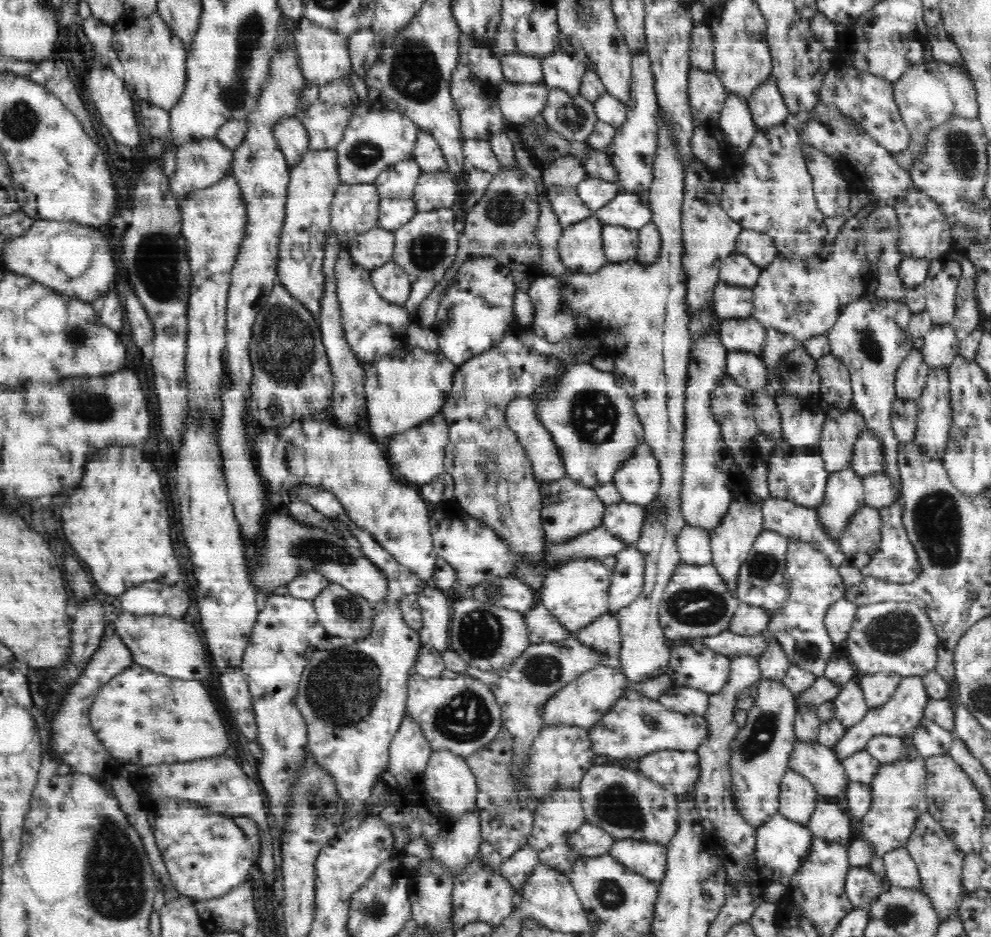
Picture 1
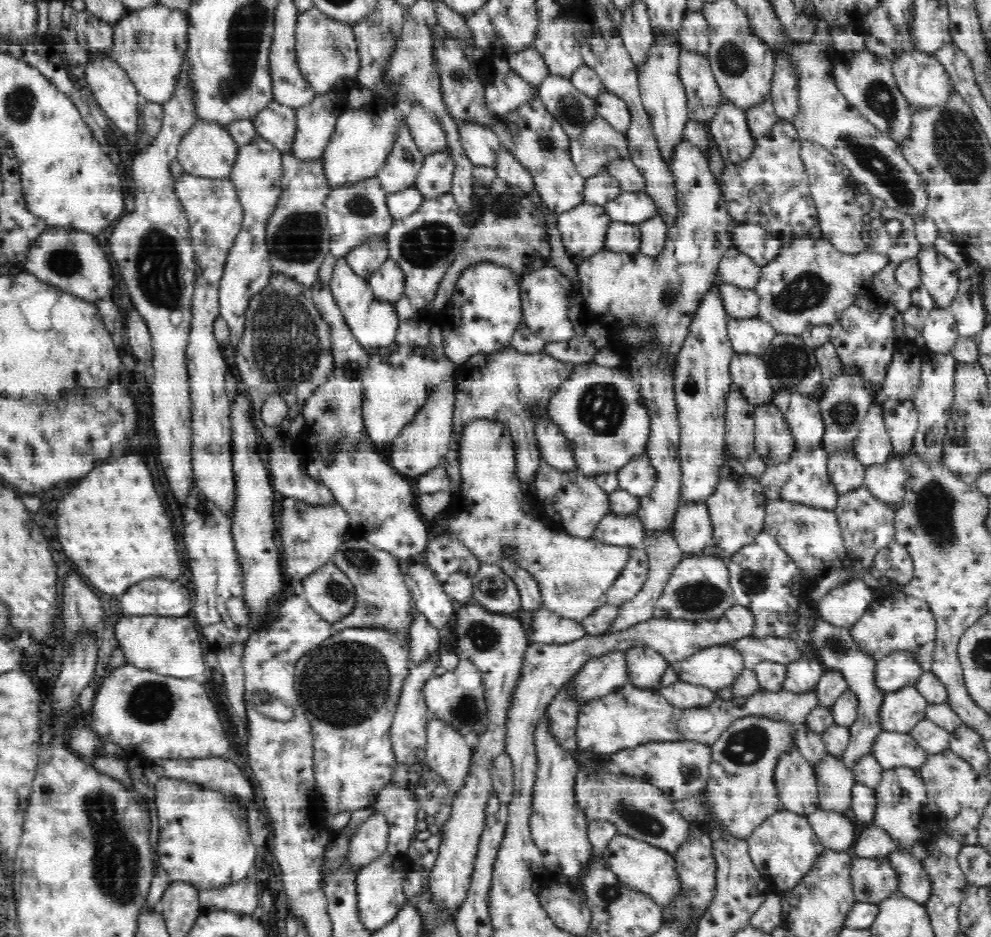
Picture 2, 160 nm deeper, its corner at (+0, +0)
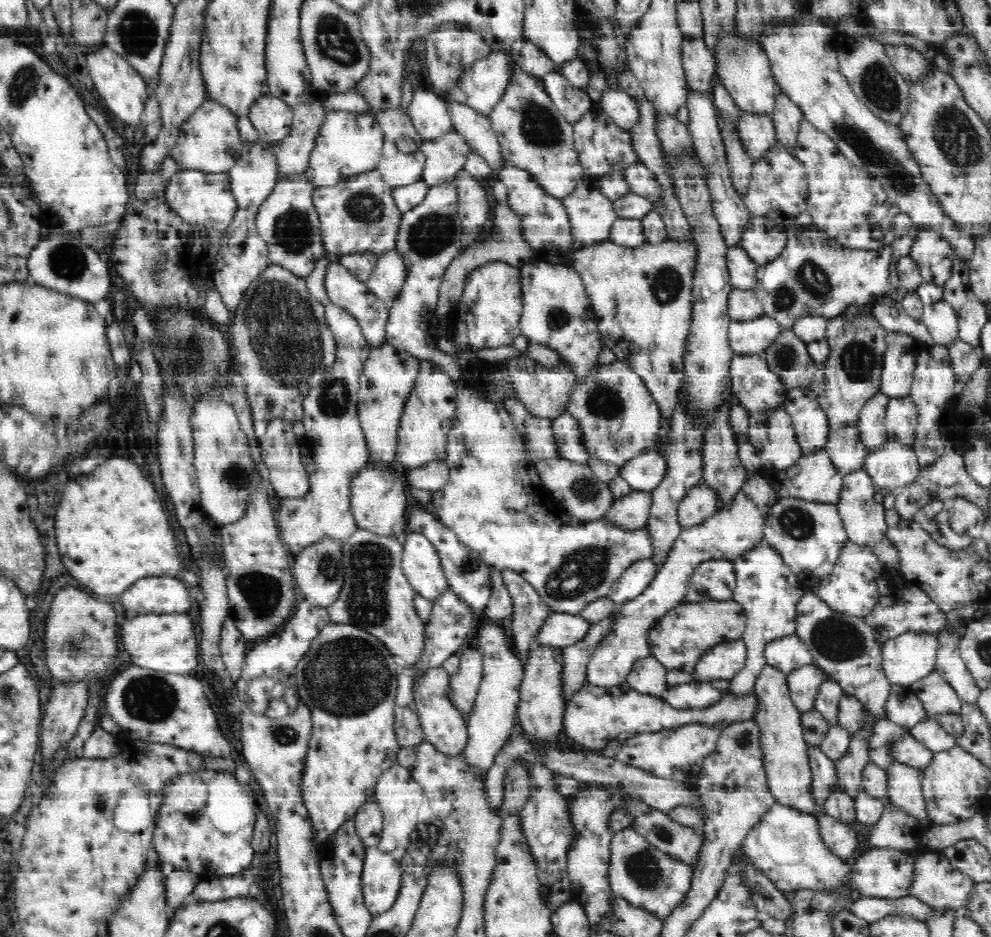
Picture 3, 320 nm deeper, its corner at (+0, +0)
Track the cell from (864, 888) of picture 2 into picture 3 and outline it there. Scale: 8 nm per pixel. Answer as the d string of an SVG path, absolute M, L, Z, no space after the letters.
M871 847L856 860L851 860L850 880L855 892L862 897L882 897L895 899L908 896L914 876L916 854L911 851L896 851L892 848Z

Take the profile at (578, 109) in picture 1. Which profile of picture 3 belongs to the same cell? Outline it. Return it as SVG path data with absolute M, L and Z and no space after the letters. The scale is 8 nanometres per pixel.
M558 70L542 77L544 86L554 101L556 108L568 122L574 124L581 116L590 112L597 104L582 88L572 86L570 81Z

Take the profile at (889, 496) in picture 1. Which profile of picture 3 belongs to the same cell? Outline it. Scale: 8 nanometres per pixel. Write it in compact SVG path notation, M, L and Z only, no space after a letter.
M890 440L878 450L869 452L863 468L878 490L890 489L894 494L911 484L920 469L916 453L910 446Z

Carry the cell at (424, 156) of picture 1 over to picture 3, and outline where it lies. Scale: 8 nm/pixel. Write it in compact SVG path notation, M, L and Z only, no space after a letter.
M429 86L417 87L406 112L414 125L414 136L434 140L452 130L448 105L449 101L430 90Z

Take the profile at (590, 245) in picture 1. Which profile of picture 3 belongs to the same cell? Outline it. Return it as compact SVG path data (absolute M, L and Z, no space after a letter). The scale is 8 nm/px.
M583 176L563 204L571 223L573 240L579 246L609 241L614 222L619 218L613 202L602 195L599 176Z

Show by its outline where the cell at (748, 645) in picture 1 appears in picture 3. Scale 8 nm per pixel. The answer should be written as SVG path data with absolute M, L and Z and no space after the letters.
M796 634L771 640L765 646L764 657L768 665L780 669L784 674L814 663L811 652Z

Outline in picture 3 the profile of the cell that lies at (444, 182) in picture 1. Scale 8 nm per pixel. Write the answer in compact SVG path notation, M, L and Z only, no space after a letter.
M452 130L439 139L419 139L419 149L424 153L425 165L421 176L429 187L435 187L442 181L451 181L463 170L466 158L470 154L470 145L462 134Z

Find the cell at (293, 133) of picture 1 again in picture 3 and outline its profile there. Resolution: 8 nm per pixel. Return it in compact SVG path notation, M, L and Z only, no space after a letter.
M268 94L255 100L247 116L258 129L260 138L277 143L291 133L293 114L294 110L286 101Z

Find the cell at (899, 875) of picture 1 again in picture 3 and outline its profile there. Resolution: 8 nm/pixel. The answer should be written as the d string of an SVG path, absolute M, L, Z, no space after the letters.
M934 851L919 856L914 862L914 876L908 895L932 908L952 908L962 912L968 900L973 896L975 883L970 877L956 870L940 852Z

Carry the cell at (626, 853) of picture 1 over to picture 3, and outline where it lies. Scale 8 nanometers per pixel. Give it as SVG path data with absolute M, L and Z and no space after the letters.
M628 827L615 833L611 840L609 883L615 896L626 899L660 920L666 920L680 906L691 888L694 867L656 850L636 829Z

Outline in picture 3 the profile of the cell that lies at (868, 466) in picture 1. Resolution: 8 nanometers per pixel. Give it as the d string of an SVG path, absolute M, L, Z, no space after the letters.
M880 392L868 399L861 408L856 426L860 431L860 442L864 443L868 452L878 450L889 440L885 416L890 399Z

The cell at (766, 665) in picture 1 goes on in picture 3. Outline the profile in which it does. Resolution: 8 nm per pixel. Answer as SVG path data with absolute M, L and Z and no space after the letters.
M766 664L757 676L755 690L759 698L759 711L753 722L760 729L760 747L764 755L765 775L769 784L769 791L776 802L796 810L816 814L817 806L812 788L812 771L809 766L808 750L801 726L802 714L792 703L788 688L787 674L780 669Z

